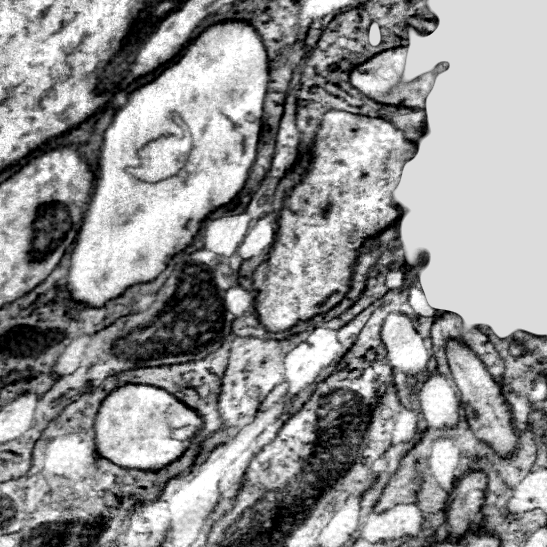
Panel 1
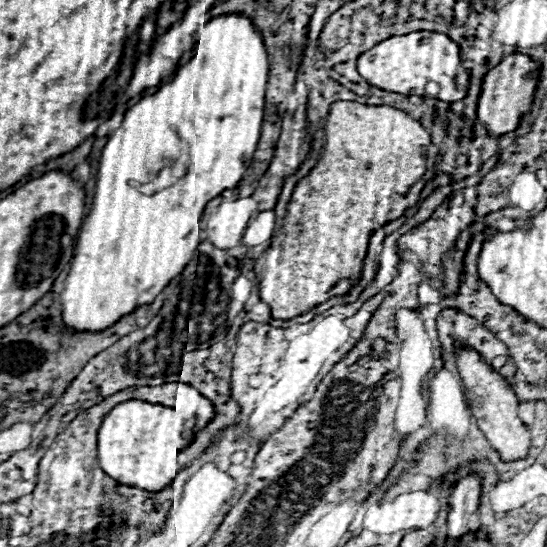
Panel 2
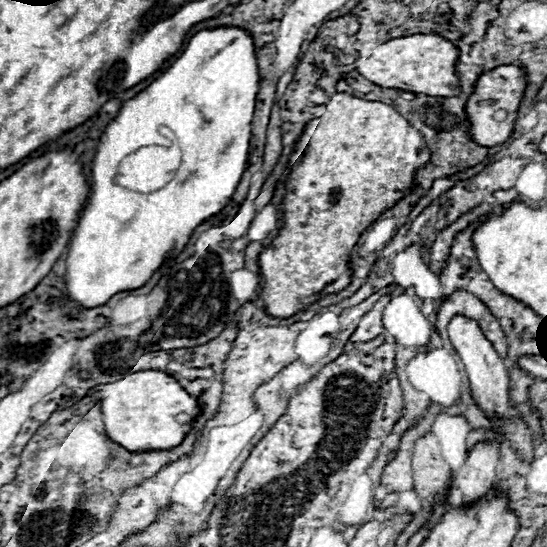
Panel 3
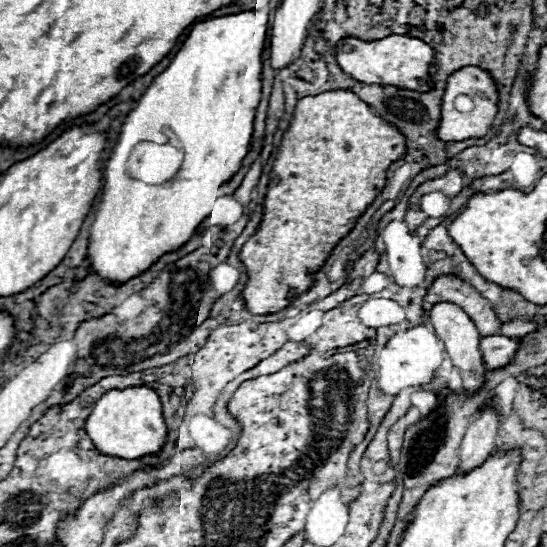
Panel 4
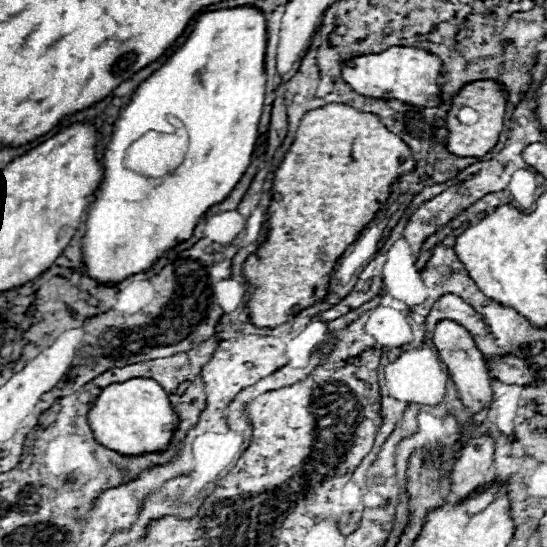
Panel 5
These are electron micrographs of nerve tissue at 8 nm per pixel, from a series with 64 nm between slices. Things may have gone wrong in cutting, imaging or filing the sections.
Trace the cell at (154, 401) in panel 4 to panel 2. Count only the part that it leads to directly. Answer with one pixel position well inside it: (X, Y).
(140, 443)

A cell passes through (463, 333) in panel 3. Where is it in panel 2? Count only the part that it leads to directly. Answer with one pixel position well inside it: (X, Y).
(495, 407)

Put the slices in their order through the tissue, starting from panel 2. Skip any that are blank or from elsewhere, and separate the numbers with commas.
2, 1, 3, 5, 4

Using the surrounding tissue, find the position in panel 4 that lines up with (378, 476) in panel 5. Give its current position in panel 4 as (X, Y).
(379, 464)

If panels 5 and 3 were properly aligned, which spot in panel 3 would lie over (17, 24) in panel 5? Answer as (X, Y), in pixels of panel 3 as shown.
(7, 36)

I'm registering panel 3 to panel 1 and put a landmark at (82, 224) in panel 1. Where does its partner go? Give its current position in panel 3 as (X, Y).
(72, 236)

